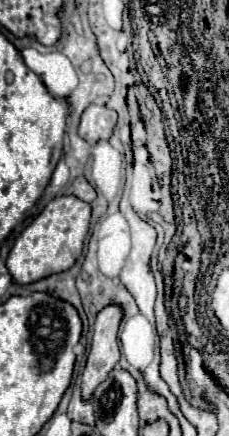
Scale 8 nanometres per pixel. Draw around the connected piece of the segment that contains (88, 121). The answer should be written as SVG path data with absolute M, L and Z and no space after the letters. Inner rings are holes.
M95 103L83 111L81 123L79 123L79 135L91 145L95 145L101 139L109 141L113 135L115 123L117 123L117 113L105 105Z

